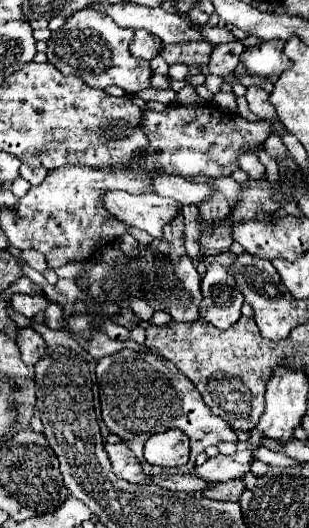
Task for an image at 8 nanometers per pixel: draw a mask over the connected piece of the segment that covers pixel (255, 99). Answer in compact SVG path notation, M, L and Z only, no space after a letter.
M250 87L246 91L246 101L254 115L266 117L266 119L276 119L276 111L274 111L272 103L268 101L268 91L264 91L260 87Z

